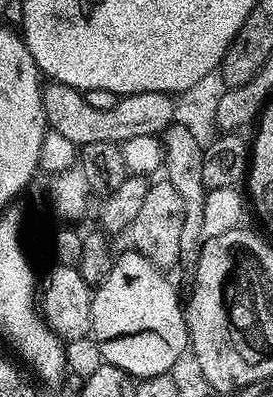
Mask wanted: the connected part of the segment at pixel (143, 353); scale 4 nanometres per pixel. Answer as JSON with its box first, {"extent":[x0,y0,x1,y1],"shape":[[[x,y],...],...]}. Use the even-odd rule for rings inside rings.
{"extent":[91,249,190,381],"shape":[[[126,249],[125,252],[118,254],[113,261],[113,267],[110,272],[107,273],[104,280],[101,283],[96,284],[95,290],[93,291],[93,326],[91,328],[92,338],[96,339],[99,349],[103,353],[103,357],[107,363],[115,365],[126,371],[127,374],[132,375],[134,380],[140,381],[147,377],[155,377],[156,375],[168,375],[174,369],[173,366],[181,359],[181,354],[186,354],[187,348],[190,346],[189,342],[189,325],[187,322],[186,312],[183,310],[183,303],[177,300],[177,291],[168,283],[166,276],[162,272],[158,271],[154,267],[153,263],[147,261],[139,252],[132,249]]]}

